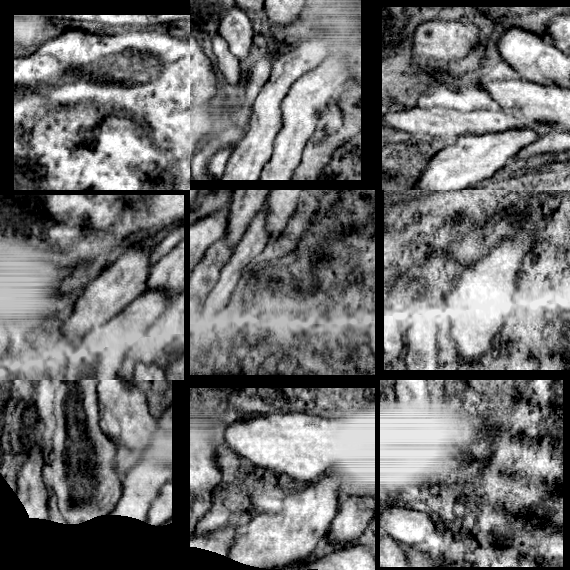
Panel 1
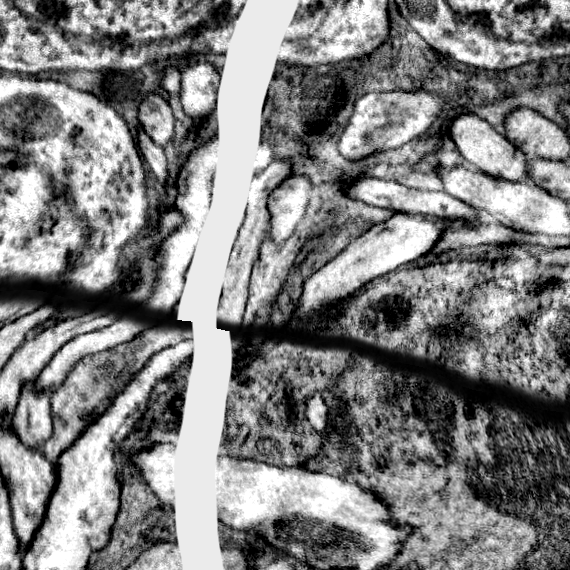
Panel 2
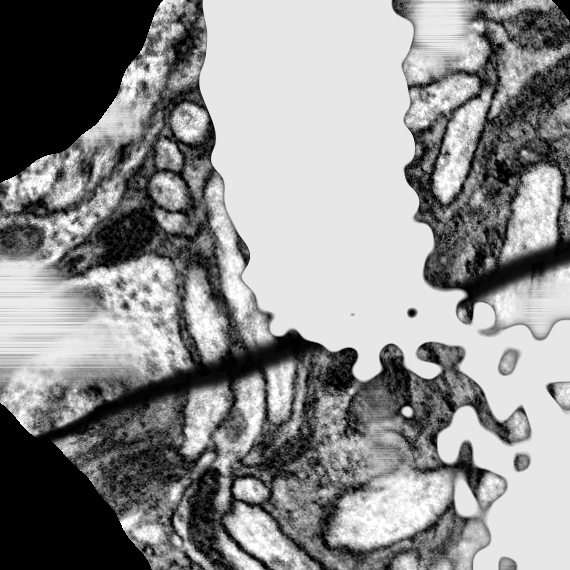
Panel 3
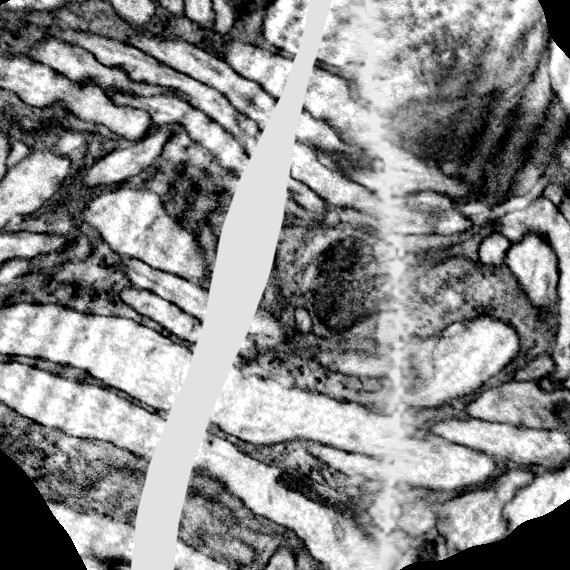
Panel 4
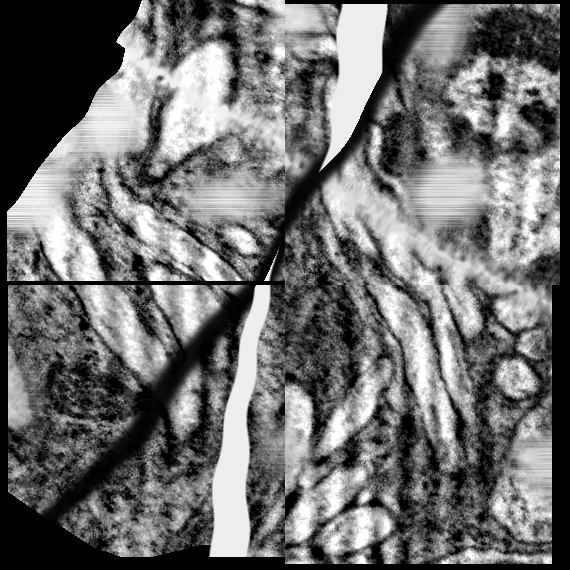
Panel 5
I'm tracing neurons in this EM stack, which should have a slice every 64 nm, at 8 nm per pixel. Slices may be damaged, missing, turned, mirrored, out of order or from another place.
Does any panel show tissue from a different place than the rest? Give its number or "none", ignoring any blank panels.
none

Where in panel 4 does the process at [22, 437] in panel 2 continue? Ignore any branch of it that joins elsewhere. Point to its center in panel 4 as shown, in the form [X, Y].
[495, 250]

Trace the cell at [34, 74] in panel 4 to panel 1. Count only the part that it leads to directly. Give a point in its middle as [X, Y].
[311, 94]

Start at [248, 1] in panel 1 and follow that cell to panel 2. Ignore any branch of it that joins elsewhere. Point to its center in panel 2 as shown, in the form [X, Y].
[172, 79]

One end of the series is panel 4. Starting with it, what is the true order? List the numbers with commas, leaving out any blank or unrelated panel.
4, 3, 5, 1, 2

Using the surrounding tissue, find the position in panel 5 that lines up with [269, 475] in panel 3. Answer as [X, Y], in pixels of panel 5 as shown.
[318, 78]

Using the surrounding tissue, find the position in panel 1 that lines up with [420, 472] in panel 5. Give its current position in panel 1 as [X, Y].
[439, 35]

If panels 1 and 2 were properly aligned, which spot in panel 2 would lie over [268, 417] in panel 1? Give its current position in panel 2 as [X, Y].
[160, 443]

